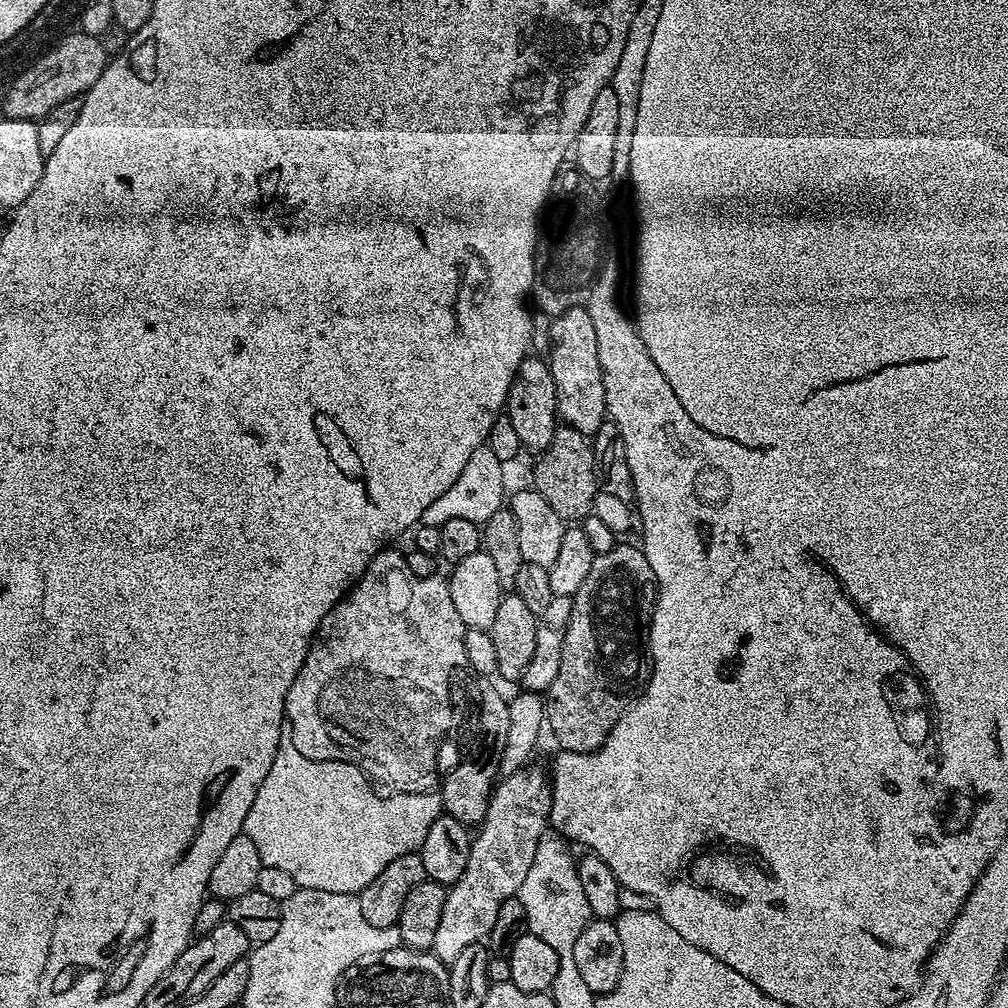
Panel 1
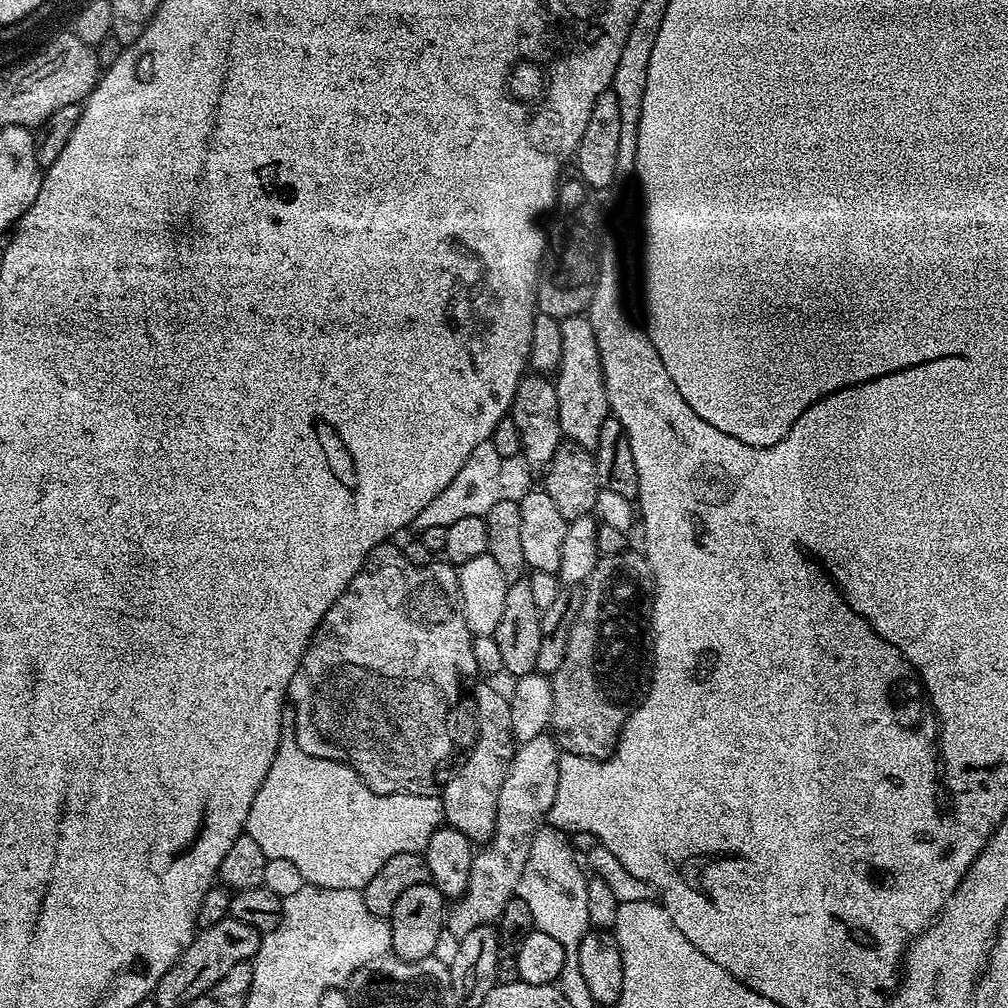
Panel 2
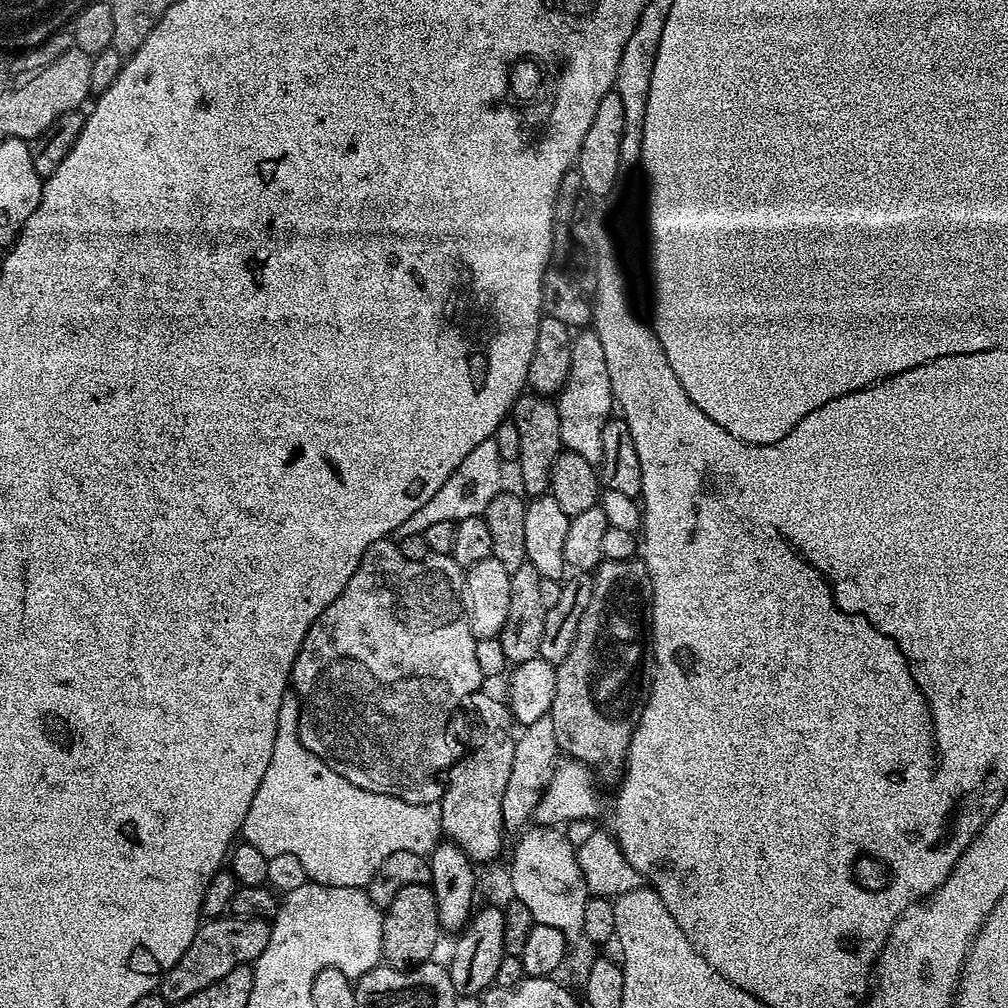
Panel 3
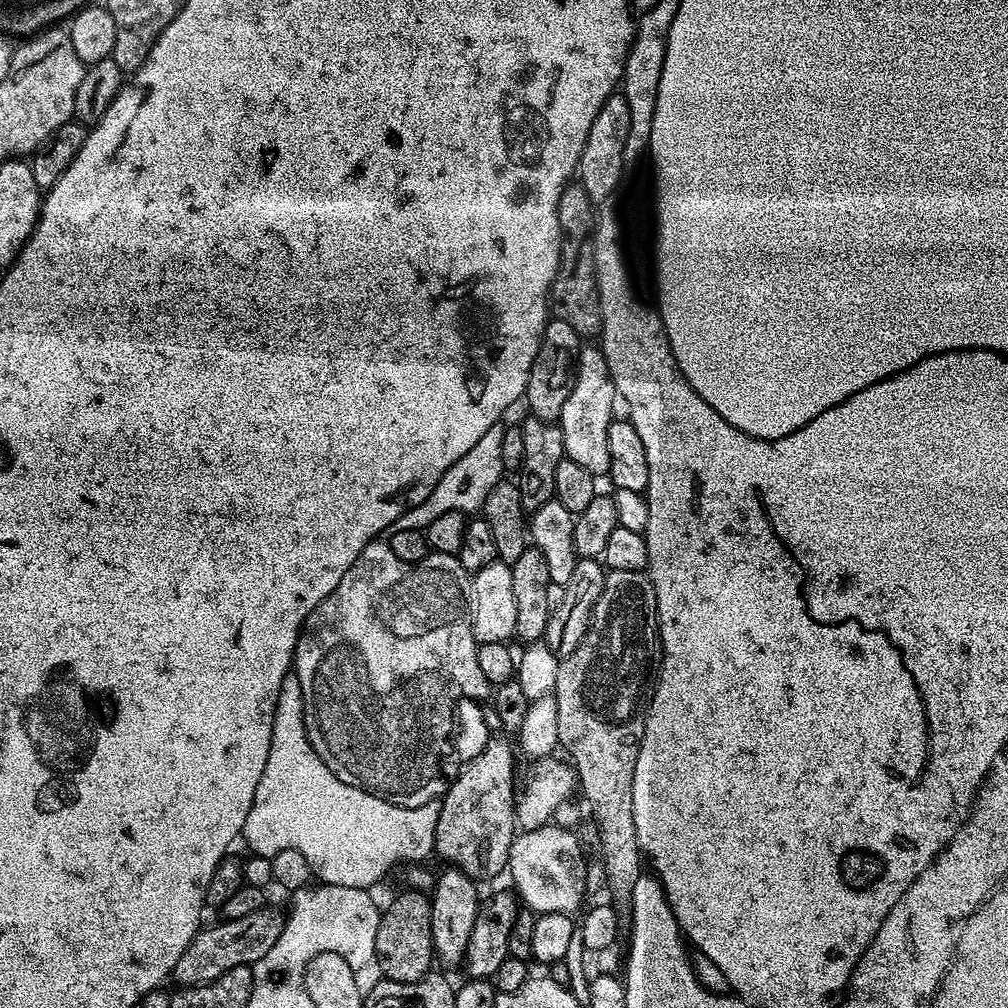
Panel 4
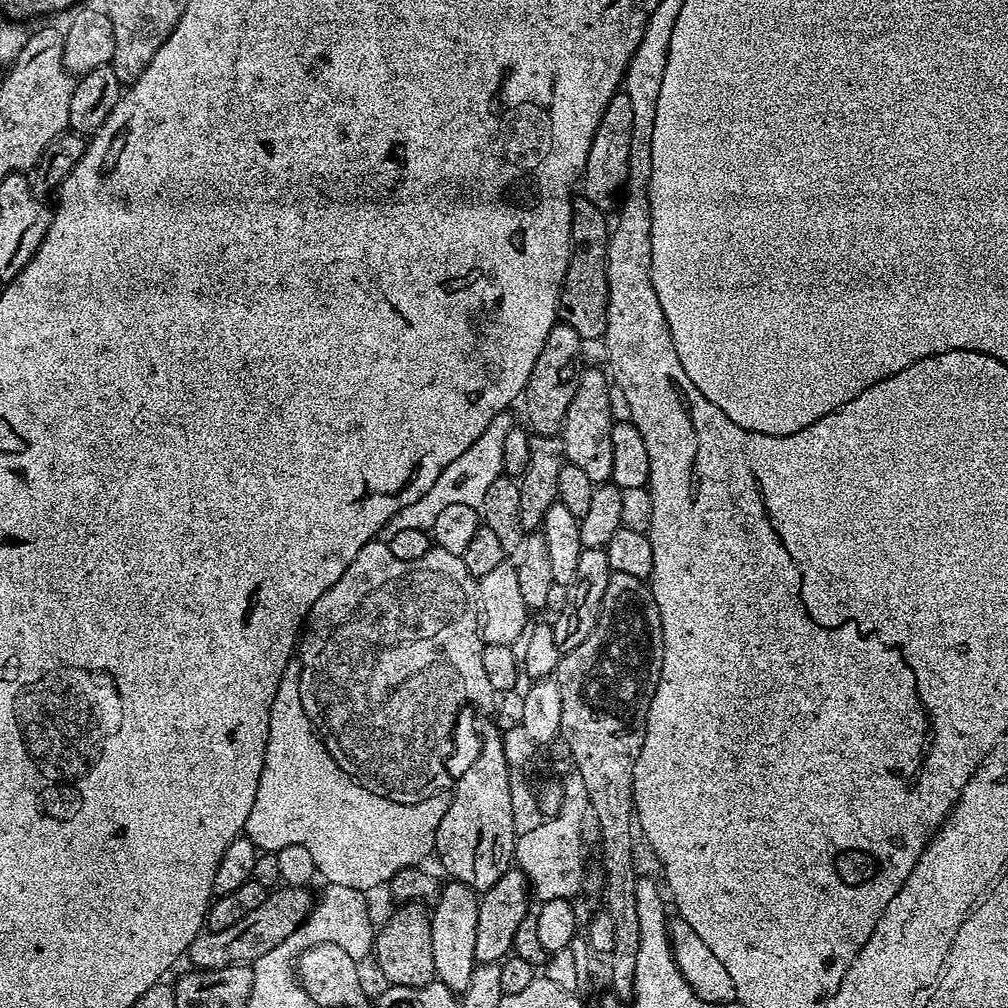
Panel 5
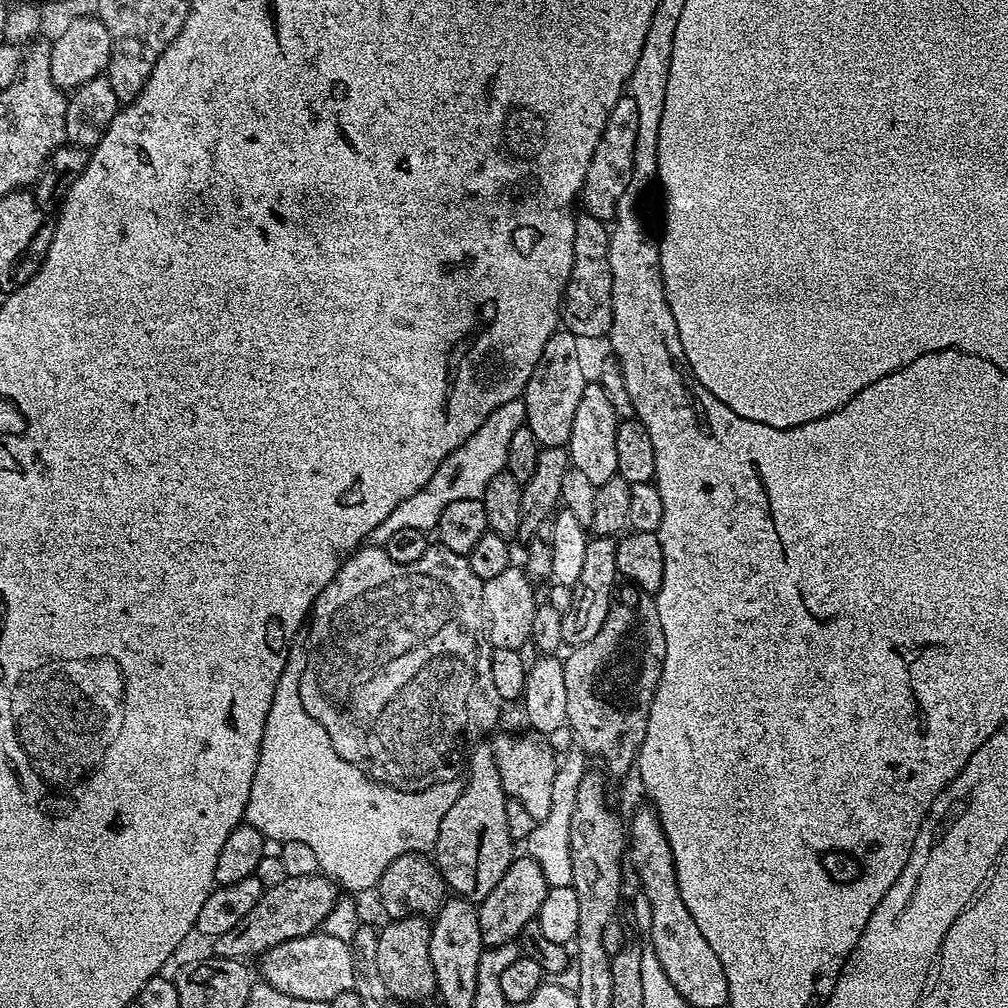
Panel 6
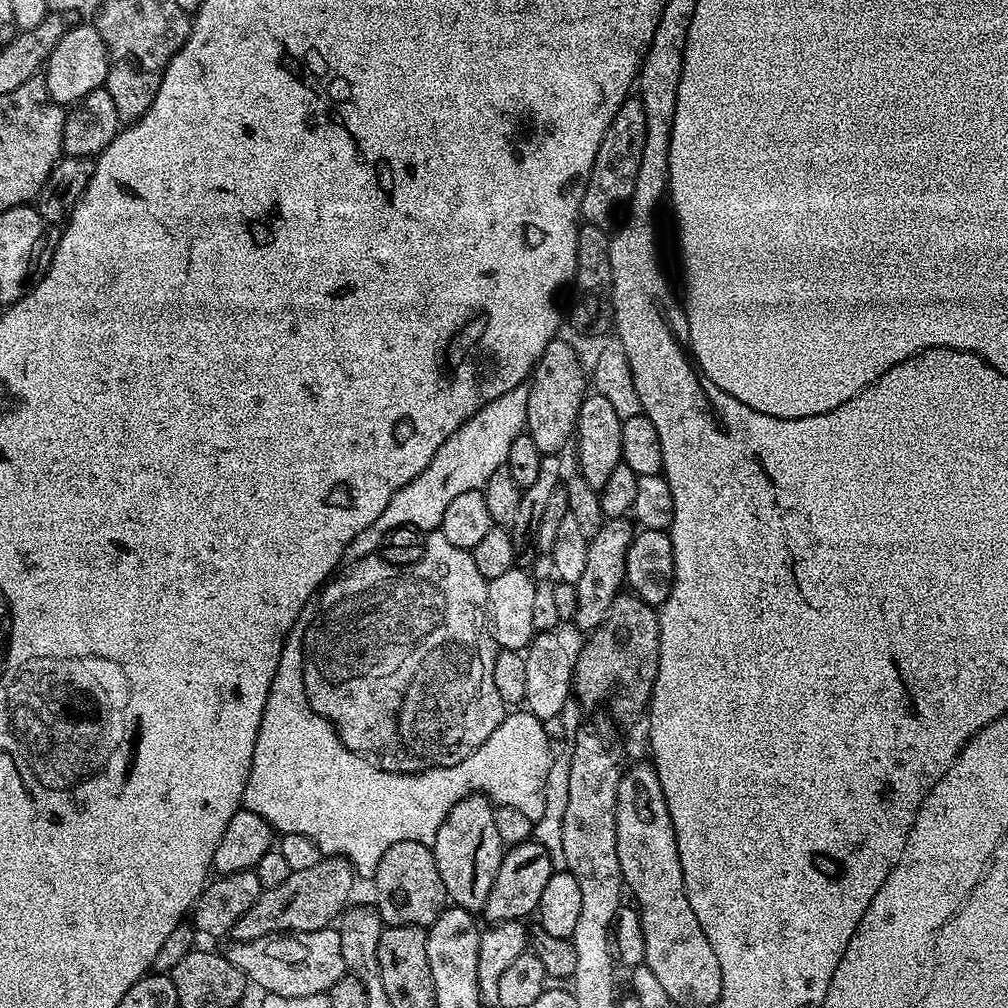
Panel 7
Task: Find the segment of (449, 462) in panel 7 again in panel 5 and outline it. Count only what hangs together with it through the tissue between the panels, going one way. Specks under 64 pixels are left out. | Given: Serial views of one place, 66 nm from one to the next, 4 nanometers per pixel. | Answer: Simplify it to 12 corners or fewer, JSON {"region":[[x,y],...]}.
{"region":[[499,412],[418,502],[398,510],[383,535],[428,532],[446,506],[479,509],[503,473],[514,427]]}

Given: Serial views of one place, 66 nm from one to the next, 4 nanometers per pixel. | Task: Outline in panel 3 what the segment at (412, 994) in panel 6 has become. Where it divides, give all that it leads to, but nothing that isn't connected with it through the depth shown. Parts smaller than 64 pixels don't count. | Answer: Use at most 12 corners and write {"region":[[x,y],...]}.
{"region":[[403,886],[383,909],[383,959],[431,961],[442,937],[435,894]]}

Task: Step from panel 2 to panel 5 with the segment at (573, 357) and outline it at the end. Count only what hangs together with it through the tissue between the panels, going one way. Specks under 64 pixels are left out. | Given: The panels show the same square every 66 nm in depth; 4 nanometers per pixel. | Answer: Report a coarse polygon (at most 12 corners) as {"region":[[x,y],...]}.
{"region":[[603,367],[583,369],[562,429],[565,461],[611,481],[614,416]]}

